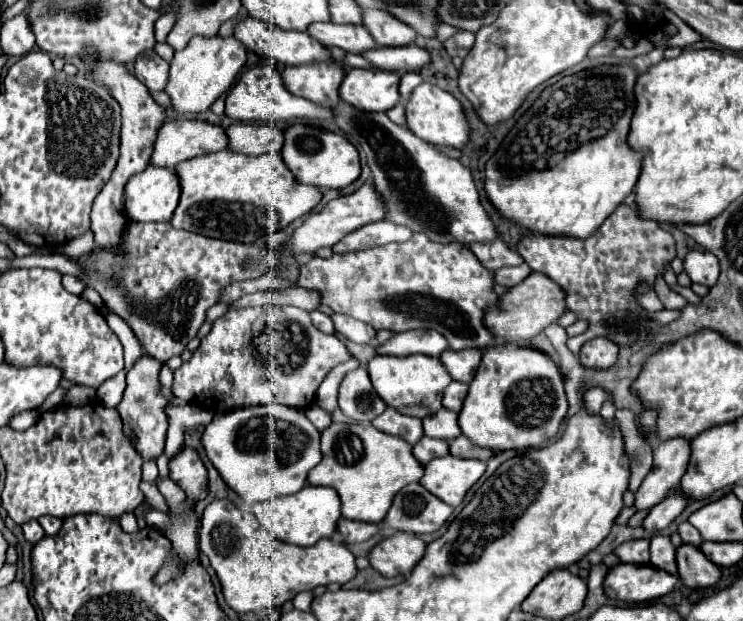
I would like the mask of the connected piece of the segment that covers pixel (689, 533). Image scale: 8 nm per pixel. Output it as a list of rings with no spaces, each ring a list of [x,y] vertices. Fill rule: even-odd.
[[[682,522],[682,524],[678,526],[678,534],[680,534],[682,540],[688,542],[688,544],[696,544],[696,546],[700,546],[700,544],[704,542],[702,536],[700,536],[700,532],[698,532],[690,522]]]

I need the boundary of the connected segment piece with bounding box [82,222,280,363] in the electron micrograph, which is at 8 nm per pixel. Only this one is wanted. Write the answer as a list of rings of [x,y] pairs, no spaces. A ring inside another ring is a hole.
[[[130,222],[124,244],[124,254],[114,254],[110,250],[98,248],[96,254],[90,254],[82,264],[86,268],[84,284],[88,288],[94,288],[100,292],[104,304],[122,316],[128,326],[138,336],[144,352],[160,360],[168,362],[172,356],[180,356],[184,352],[188,342],[196,336],[198,328],[206,320],[206,310],[214,306],[220,298],[220,290],[232,282],[258,278],[266,274],[270,268],[280,270],[280,266],[266,266],[266,260],[262,260],[262,250],[256,246],[226,242],[226,240],[214,240],[206,238],[194,232],[176,230],[170,222]]]

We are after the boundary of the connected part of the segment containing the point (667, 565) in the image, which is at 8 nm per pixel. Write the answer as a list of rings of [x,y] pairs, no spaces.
[[[654,536],[652,542],[650,542],[650,554],[652,554],[652,566],[656,568],[662,568],[670,574],[676,574],[676,548],[672,546],[670,538],[668,536]]]

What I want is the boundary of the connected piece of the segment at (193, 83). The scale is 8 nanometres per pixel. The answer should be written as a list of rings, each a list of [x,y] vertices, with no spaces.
[[[196,36],[184,50],[176,52],[174,60],[170,62],[168,84],[164,88],[164,92],[170,98],[170,110],[174,110],[174,114],[178,116],[204,114],[216,98],[220,98],[224,92],[230,90],[244,62],[246,62],[246,48],[234,36],[230,38]]]

